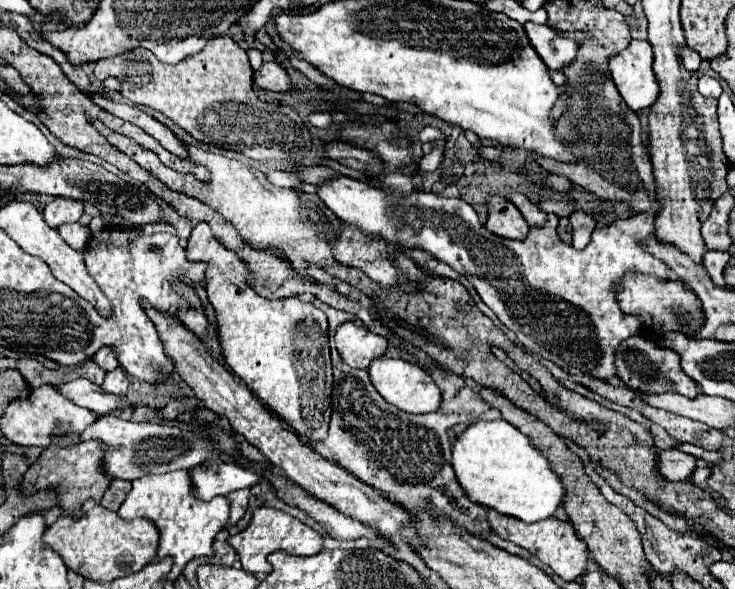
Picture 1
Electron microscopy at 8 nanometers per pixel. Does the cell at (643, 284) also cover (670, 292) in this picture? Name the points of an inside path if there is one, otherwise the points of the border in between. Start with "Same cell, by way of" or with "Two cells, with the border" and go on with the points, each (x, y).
Same cell, by way of (656, 287)

